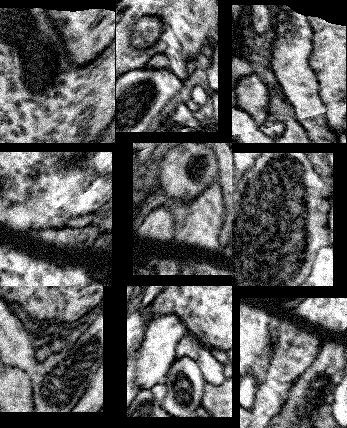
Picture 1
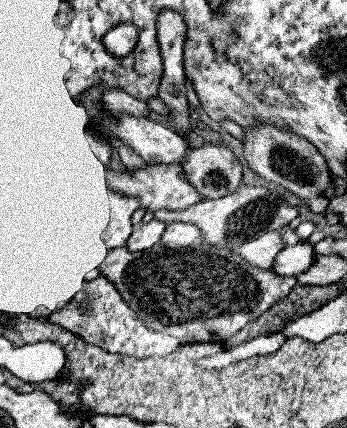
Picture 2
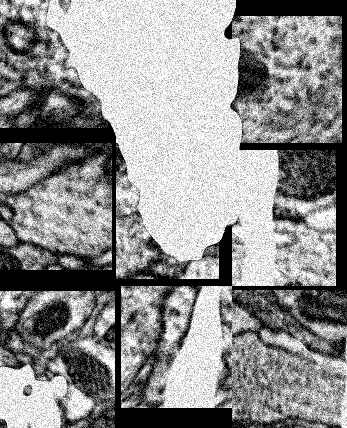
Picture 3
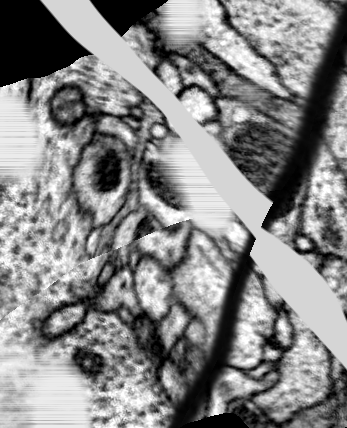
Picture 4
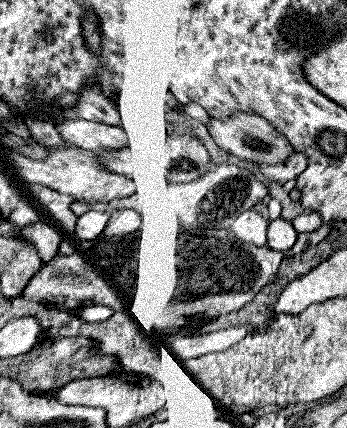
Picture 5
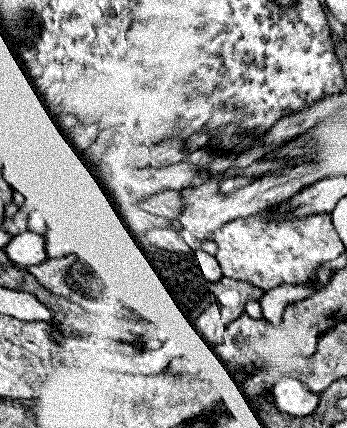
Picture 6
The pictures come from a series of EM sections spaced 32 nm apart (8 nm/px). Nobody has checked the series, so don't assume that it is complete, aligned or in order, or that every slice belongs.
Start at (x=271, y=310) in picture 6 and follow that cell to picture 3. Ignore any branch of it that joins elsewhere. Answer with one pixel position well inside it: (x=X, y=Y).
(x=71, y=263)

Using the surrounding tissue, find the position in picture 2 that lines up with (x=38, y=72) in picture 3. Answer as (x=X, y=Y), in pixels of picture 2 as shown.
(x=100, y=76)

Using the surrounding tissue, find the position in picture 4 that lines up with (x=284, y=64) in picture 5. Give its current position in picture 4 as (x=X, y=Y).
(x=15, y=187)

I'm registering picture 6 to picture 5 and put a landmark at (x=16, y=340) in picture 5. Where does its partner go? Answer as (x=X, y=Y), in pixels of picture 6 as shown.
(x=293, y=398)

